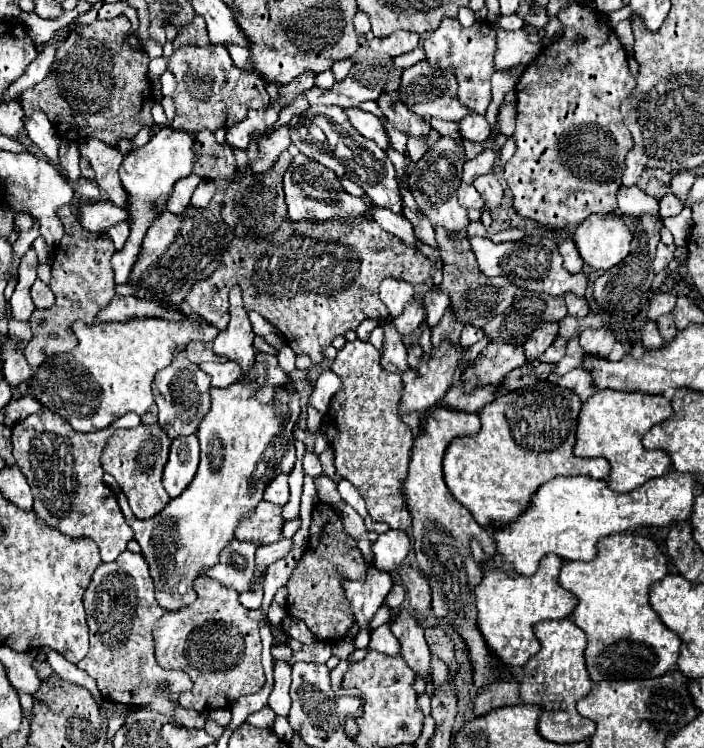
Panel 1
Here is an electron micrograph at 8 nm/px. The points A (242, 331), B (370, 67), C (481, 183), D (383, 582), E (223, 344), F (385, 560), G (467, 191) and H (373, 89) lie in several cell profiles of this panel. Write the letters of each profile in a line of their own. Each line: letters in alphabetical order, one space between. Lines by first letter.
A E
B H
C
D
F
G

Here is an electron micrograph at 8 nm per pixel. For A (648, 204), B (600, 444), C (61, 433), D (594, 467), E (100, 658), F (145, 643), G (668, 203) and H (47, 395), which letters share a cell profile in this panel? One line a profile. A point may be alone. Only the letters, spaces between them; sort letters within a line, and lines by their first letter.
A
B
C
D
E F
G
H

